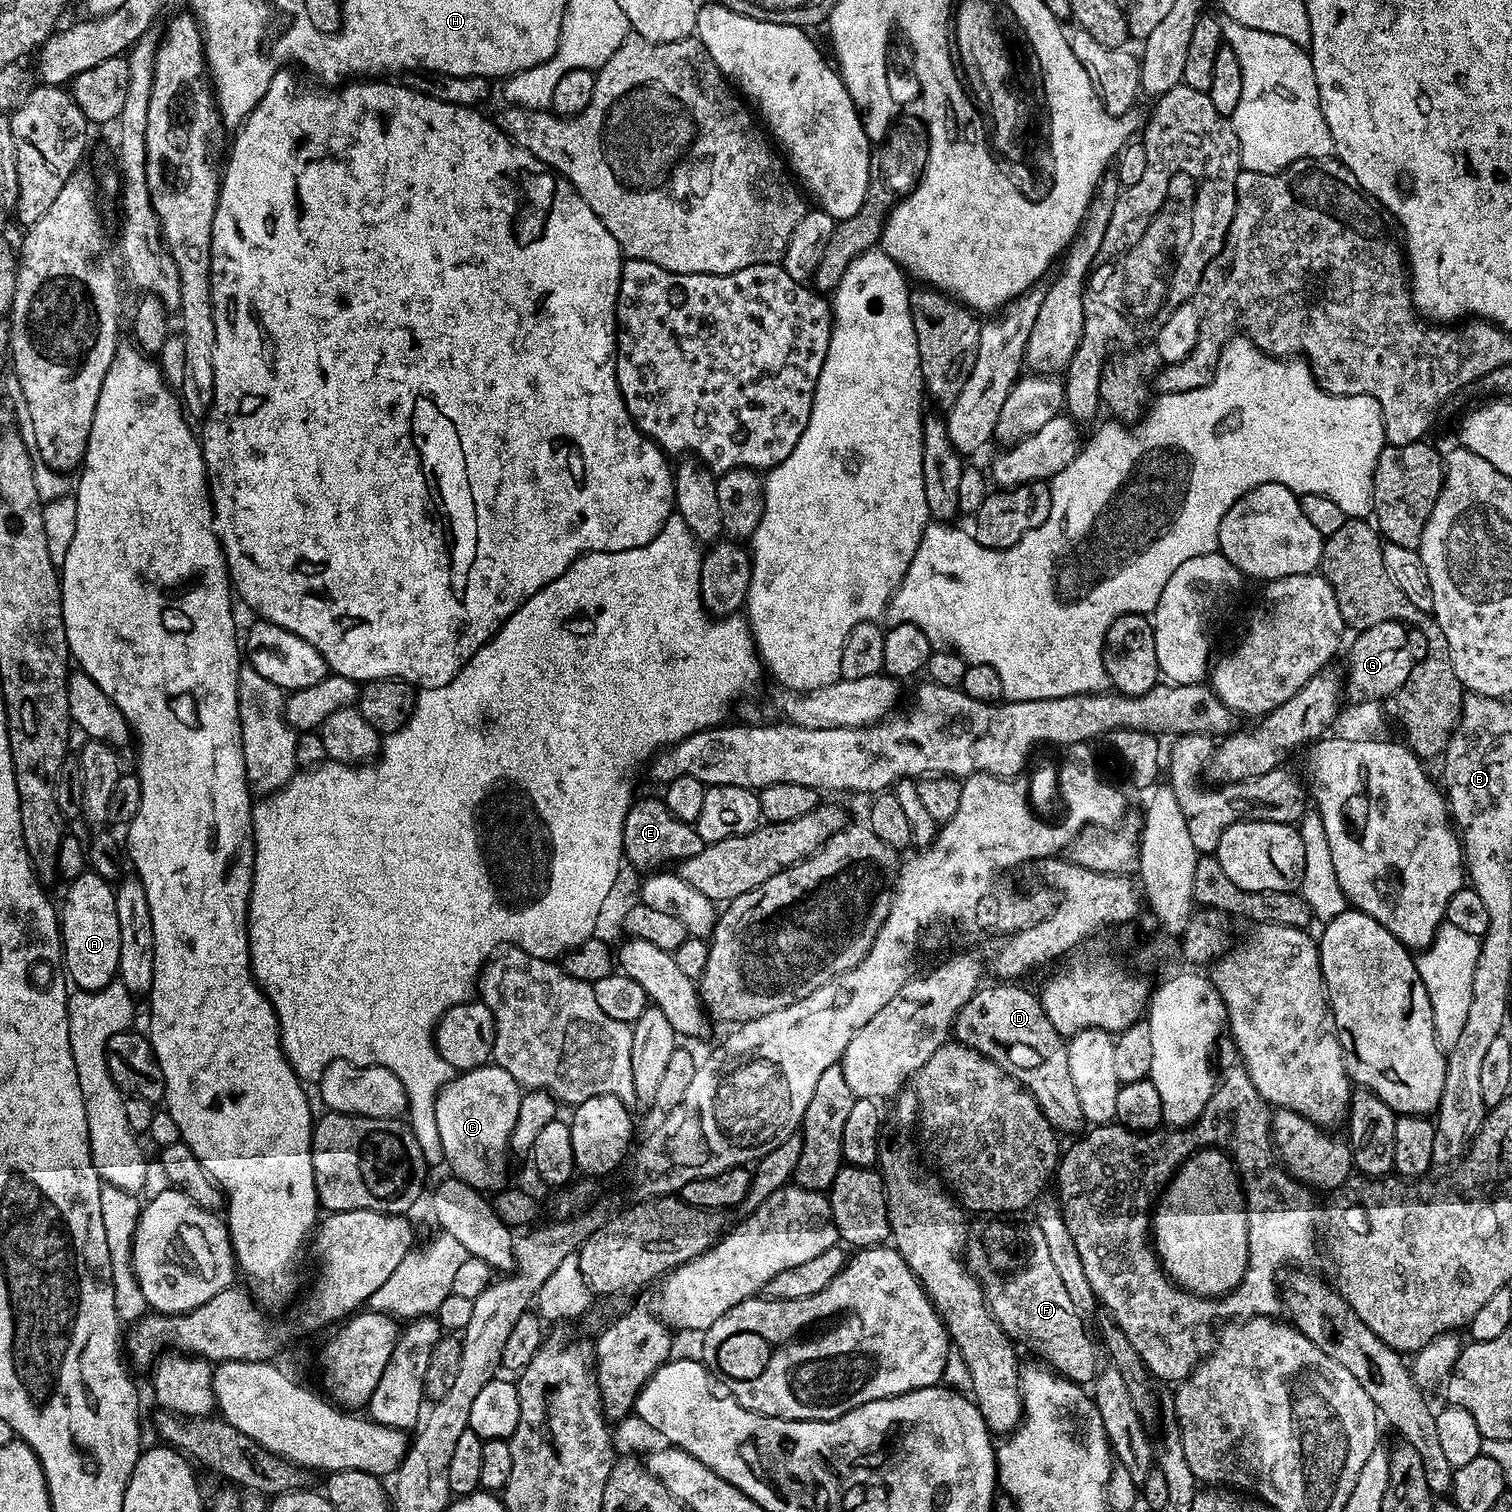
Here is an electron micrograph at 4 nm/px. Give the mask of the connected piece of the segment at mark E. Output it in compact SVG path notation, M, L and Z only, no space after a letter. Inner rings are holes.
M663 799L640 800L633 803L632 809L626 814L624 823L624 854L627 863L644 870L660 870L673 860L679 862L686 858L694 858L698 850L705 846L704 839L696 833L693 825L682 822L670 814Z

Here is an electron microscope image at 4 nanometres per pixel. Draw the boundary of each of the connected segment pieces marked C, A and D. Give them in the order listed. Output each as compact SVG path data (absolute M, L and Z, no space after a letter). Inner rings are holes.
M489 1062L480 1068L471 1068L468 1072L453 1075L448 1085L436 1096L436 1117L438 1118L438 1136L442 1138L442 1150L447 1167L452 1167L451 1175L470 1185L483 1194L492 1194L505 1187L508 1176L508 1156L512 1131L518 1122L518 1108L524 1097L520 1084L506 1074L495 1062Z
M85 870L78 878L67 881L64 905L58 908L60 918L60 942L62 945L62 967L71 983L82 992L97 992L117 979L120 967L120 935L118 934L118 906L115 887L97 872Z
M995 982L987 988L981 986L960 1007L956 1016L954 1036L959 1043L976 1048L992 1060L1000 1068L1006 1069L1028 1093L1036 1099L1038 1106L1046 1114L1046 1118L1055 1127L1057 1133L1081 1131L1080 1124L1085 1123L1082 1105L1078 1102L1078 1094L1074 1091L1074 1082L1070 1079L1070 1058L1065 1037L1054 1030L1054 1022L1046 1018L1046 1010L1042 1006L1039 995L1035 991L1023 988L1020 982Z

